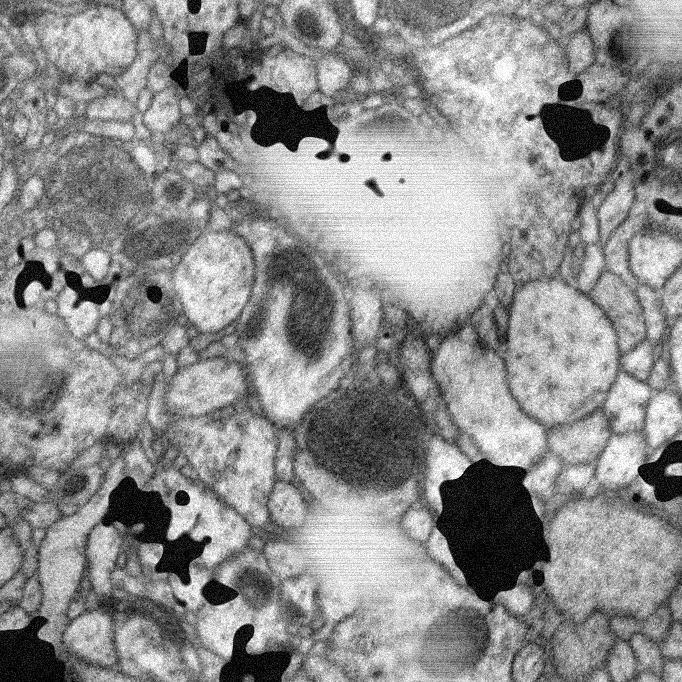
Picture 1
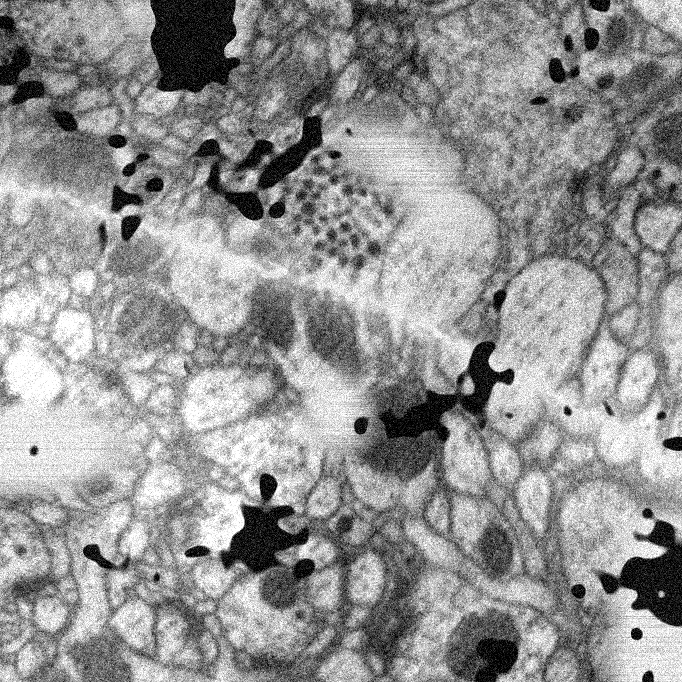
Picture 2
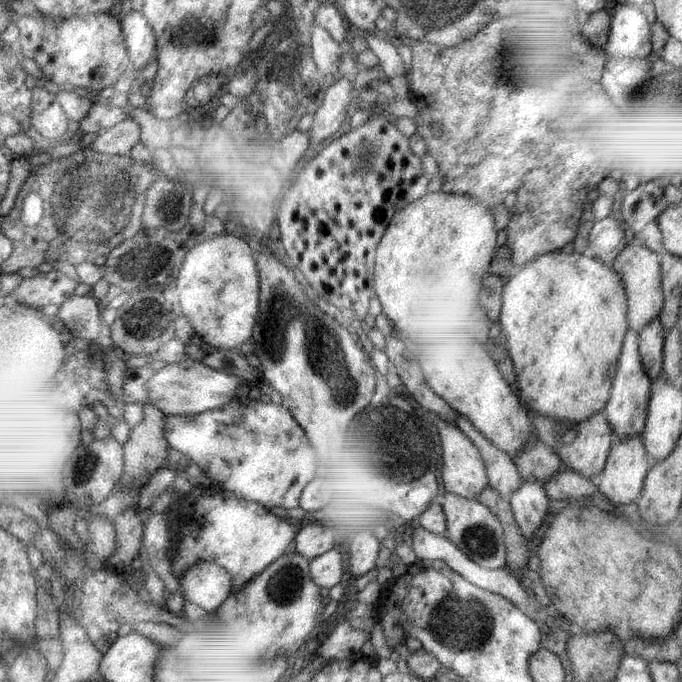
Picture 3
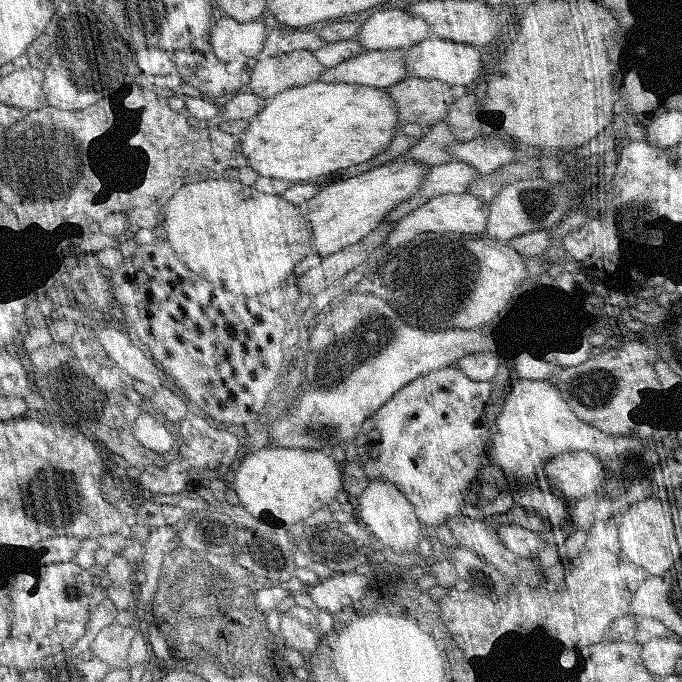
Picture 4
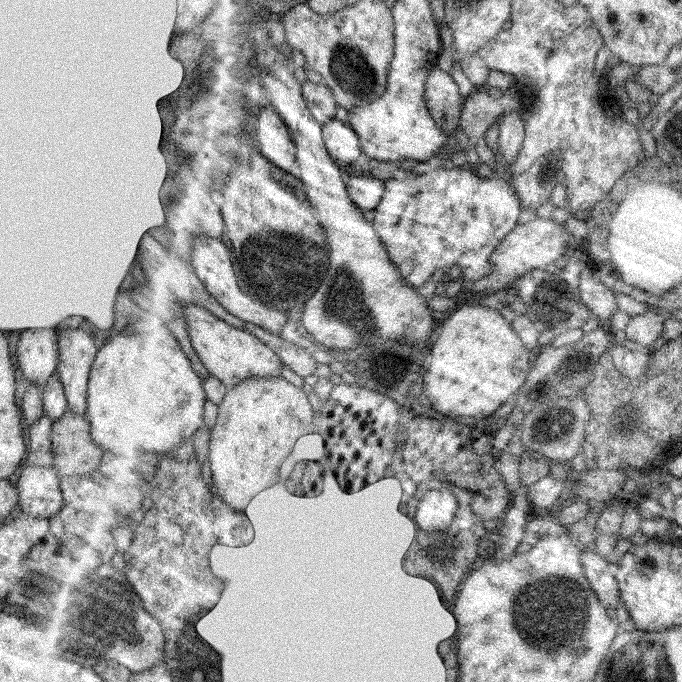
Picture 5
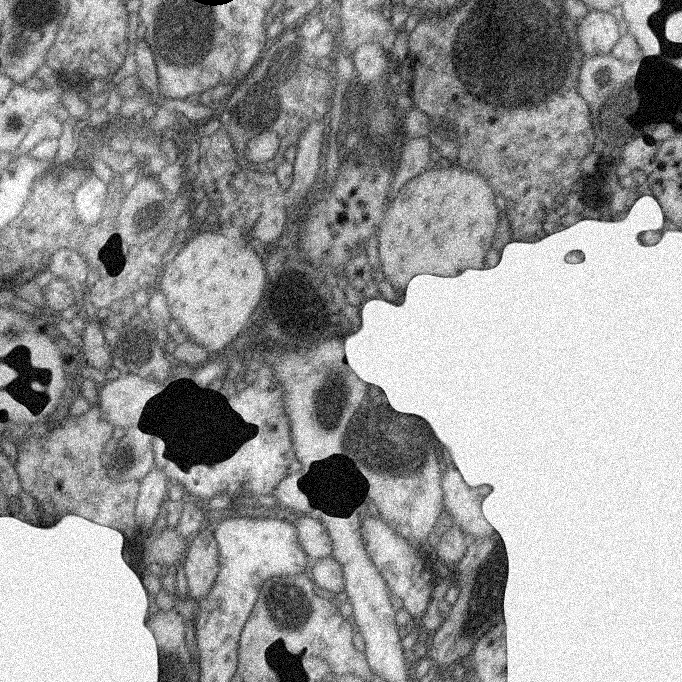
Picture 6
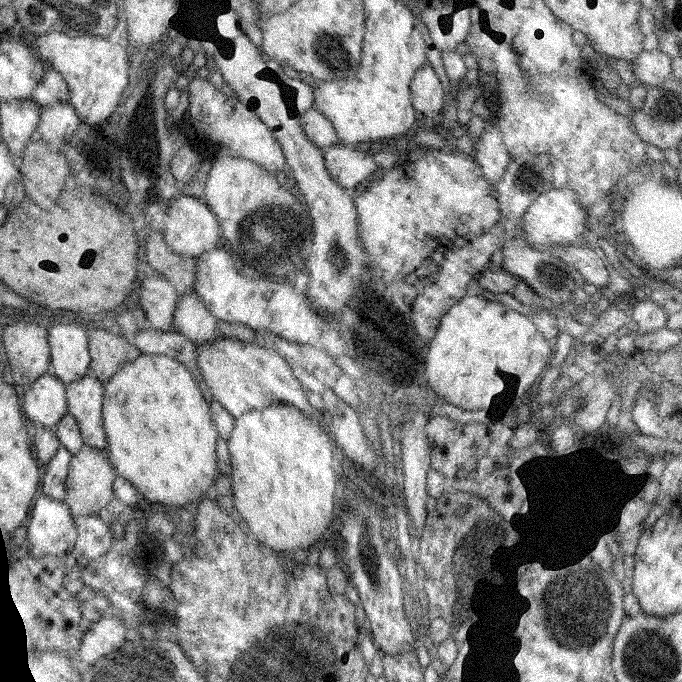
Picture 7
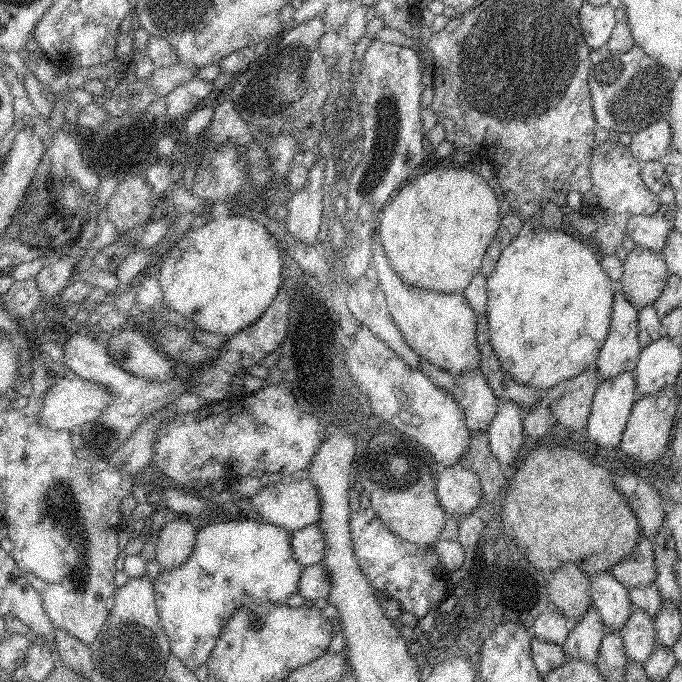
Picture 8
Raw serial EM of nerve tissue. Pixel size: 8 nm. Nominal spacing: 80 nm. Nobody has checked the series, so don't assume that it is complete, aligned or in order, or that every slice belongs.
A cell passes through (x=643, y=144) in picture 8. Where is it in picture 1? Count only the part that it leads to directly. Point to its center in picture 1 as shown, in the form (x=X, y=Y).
(x=615, y=208)

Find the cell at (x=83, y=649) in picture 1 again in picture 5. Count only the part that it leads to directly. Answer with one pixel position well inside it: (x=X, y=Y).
(x=478, y=2)

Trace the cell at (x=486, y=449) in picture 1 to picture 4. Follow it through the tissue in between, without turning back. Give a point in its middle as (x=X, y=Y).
(x=350, y=207)

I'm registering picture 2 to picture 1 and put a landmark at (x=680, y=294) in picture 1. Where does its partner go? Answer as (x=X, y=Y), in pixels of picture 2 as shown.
(x=680, y=256)

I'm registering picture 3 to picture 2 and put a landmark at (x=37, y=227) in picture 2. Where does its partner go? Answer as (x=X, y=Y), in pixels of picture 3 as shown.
(x=47, y=228)

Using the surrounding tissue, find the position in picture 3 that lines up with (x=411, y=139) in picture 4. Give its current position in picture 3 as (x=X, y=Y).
(x=540, y=427)

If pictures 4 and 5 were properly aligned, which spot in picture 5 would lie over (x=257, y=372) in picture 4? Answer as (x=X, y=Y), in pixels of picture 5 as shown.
(x=364, y=403)

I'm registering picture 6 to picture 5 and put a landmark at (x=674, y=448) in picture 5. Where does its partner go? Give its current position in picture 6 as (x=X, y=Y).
(x=49, y=169)

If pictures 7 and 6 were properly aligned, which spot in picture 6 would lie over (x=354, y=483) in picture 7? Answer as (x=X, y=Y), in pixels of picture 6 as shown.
(x=366, y=204)

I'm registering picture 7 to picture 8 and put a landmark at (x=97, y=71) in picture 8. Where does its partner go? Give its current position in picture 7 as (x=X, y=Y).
(x=647, y=508)

